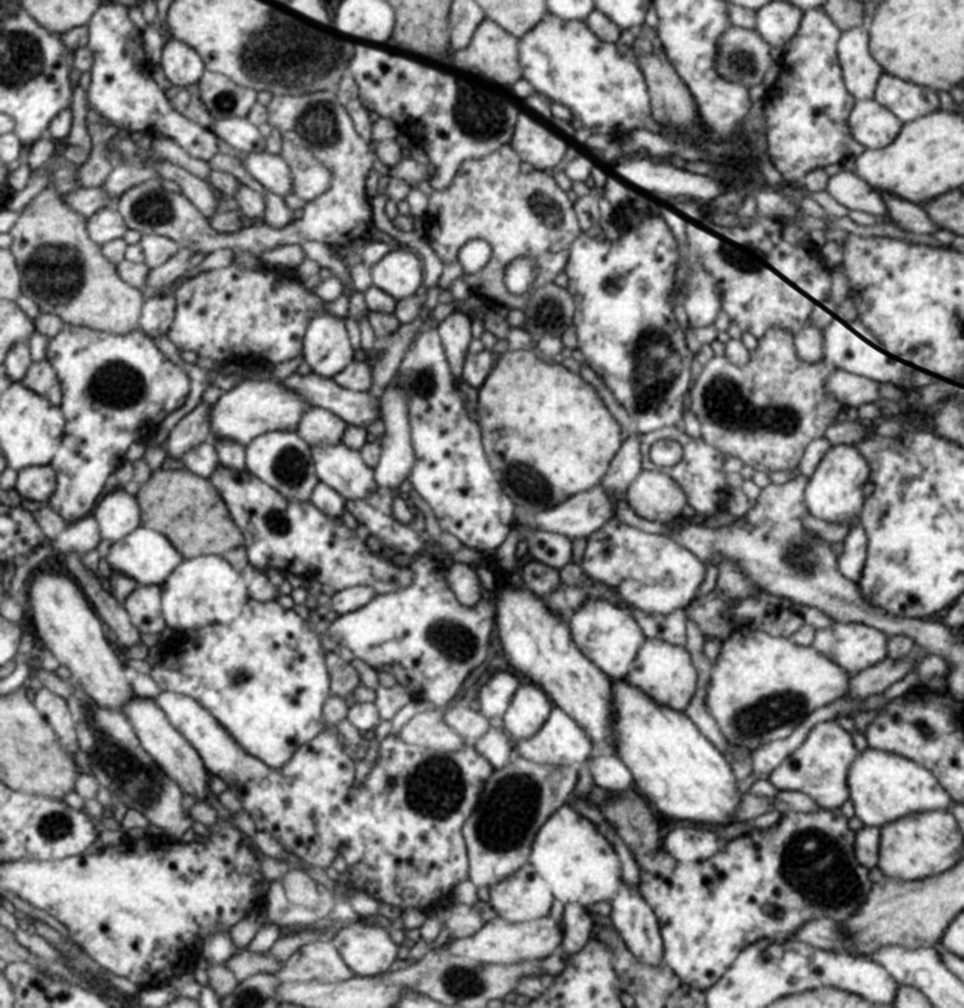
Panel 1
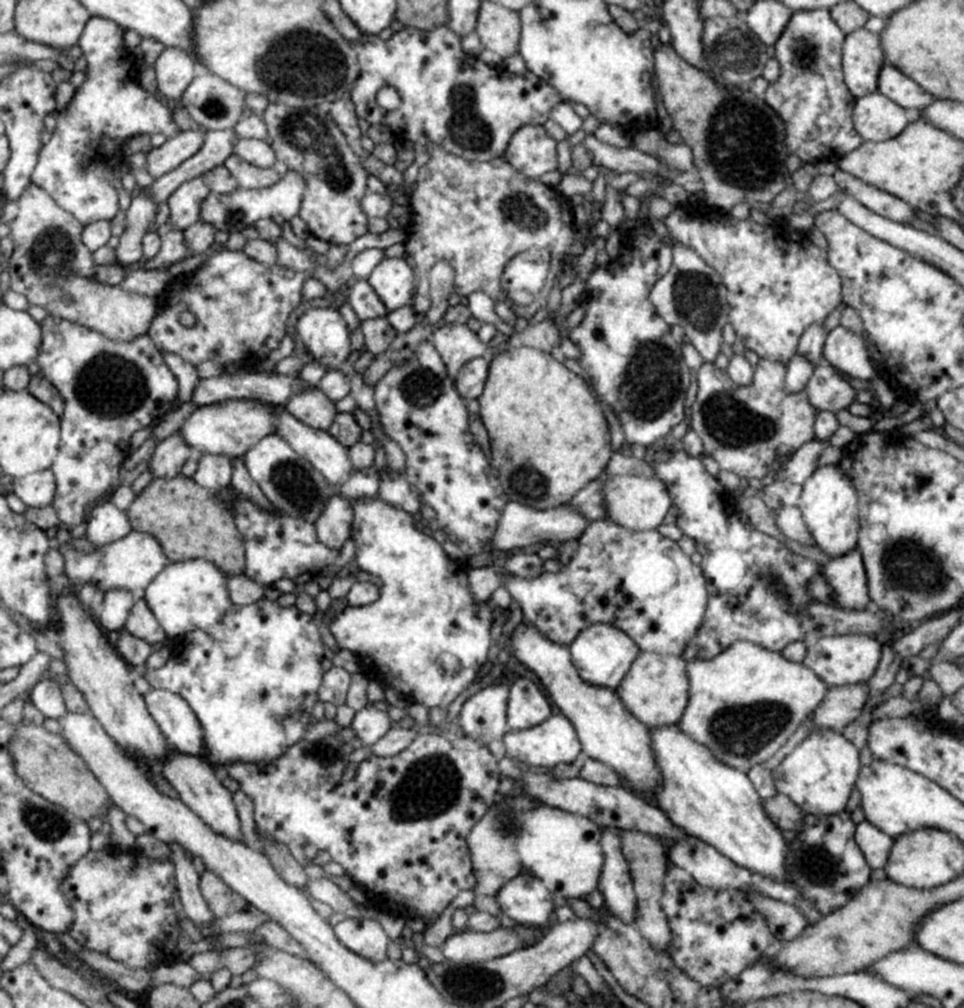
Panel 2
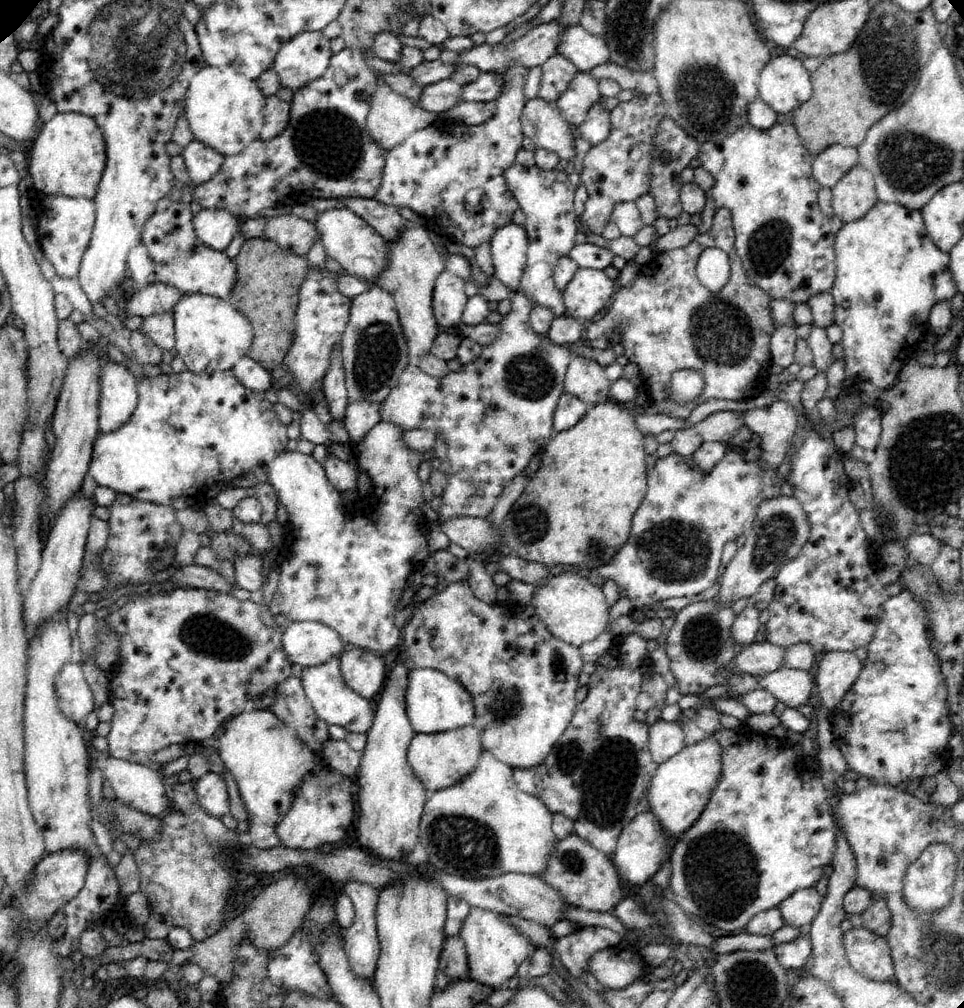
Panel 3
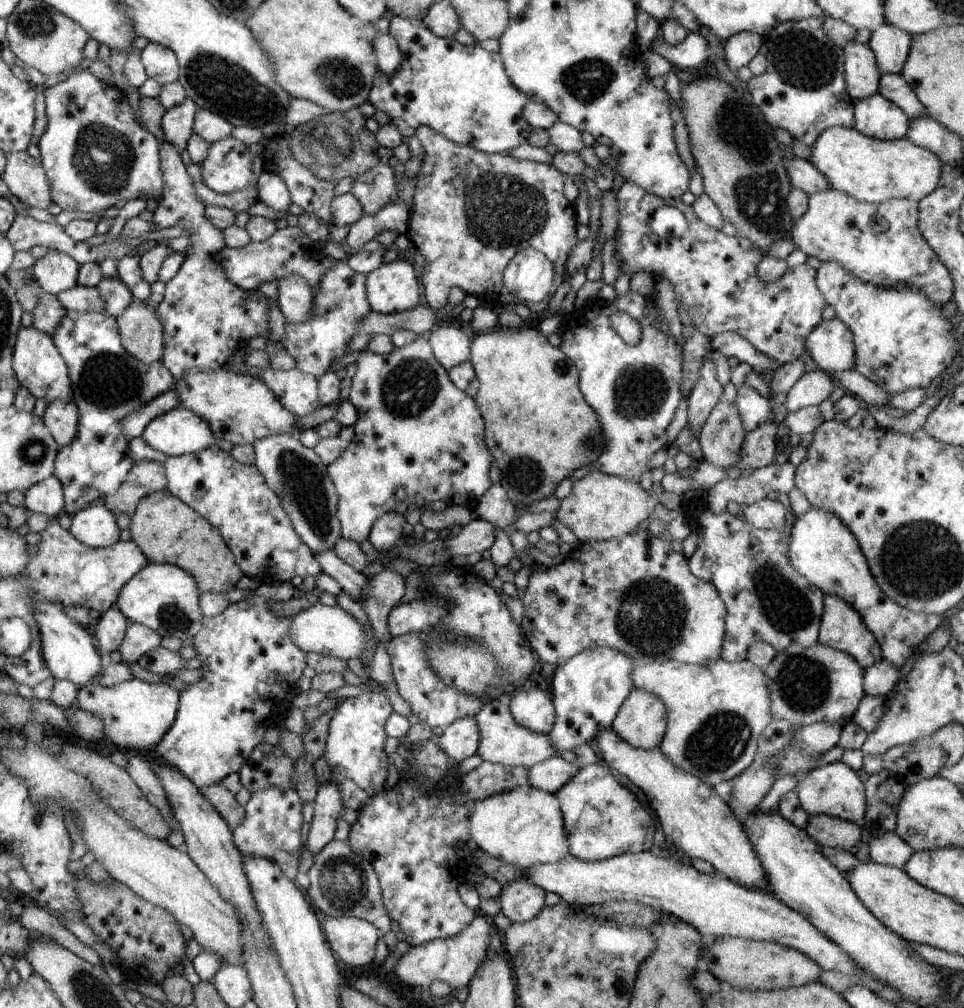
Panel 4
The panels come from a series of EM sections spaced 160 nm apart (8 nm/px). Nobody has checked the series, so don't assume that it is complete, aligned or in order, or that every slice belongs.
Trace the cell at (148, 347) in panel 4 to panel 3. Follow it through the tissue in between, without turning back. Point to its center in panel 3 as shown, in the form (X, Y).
(393, 119)

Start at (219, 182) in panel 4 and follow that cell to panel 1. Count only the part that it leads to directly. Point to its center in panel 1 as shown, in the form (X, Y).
(274, 172)

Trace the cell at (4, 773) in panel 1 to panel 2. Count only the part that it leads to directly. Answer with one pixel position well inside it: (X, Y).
(45, 761)

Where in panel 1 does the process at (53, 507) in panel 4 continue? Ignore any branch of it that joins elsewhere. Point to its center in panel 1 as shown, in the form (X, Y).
(39, 484)

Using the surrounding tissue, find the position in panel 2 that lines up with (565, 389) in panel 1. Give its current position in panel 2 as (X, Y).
(563, 392)

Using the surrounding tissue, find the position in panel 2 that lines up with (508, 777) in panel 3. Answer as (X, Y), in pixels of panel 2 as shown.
(706, 663)

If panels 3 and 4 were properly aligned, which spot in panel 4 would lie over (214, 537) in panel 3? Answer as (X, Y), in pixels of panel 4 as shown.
(332, 729)

